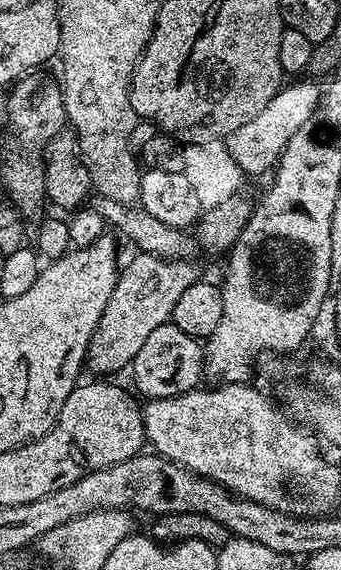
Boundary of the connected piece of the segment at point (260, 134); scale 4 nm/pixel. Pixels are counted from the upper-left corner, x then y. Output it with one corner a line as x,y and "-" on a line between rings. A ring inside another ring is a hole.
295,80
290,84
284,85
277,92
277,96
273,96
273,100
269,100
269,104
265,104
265,108
261,108
261,112
257,112
257,116
253,116
253,120
249,120
249,124
241,124
241,128
237,128
232,134
228,134
225,139
225,145
230,156
237,162
243,170
244,175
263,174
274,171
279,165
279,156
284,148
289,144
289,140
298,132
308,125
307,121
311,116
316,114
321,100
321,86
319,90
318,81
306,80
307,82
299,82
303,80

